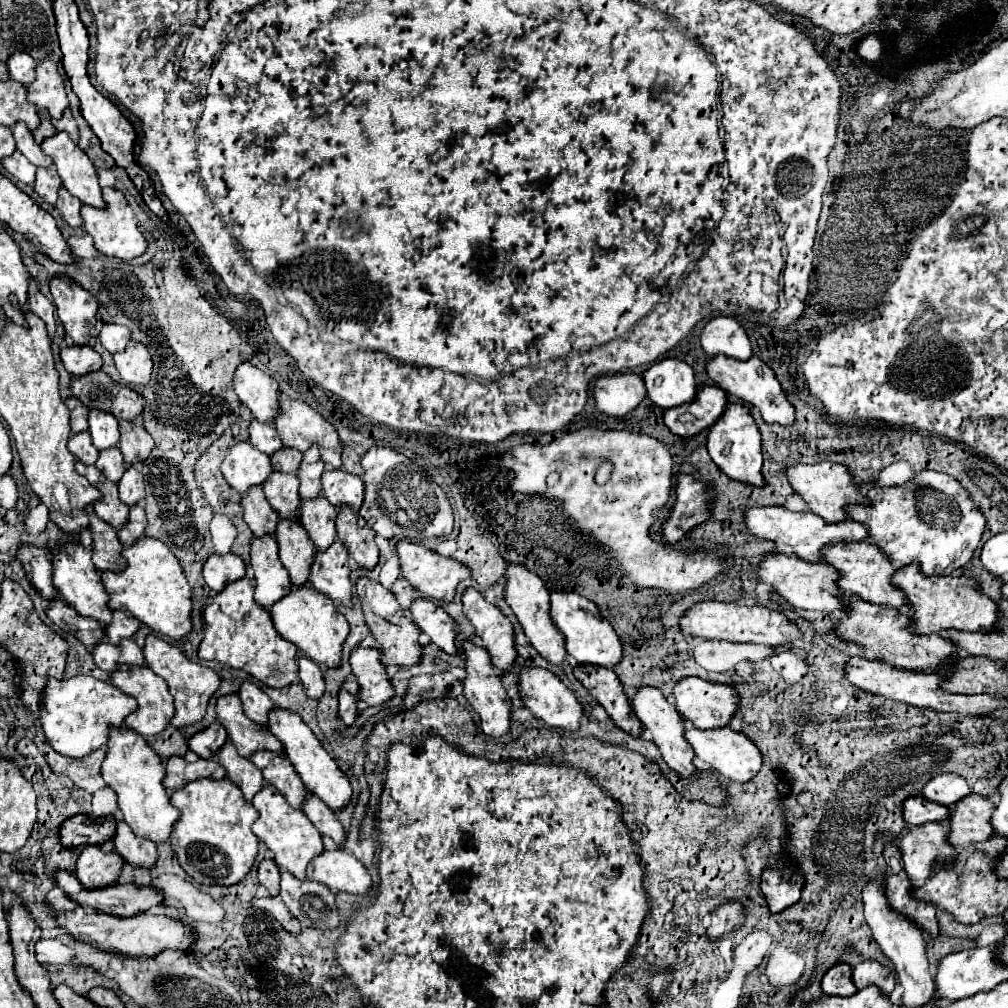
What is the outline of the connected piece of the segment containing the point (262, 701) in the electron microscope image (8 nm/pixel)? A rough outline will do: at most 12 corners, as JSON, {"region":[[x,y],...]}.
{"region":[[254,684],[238,692],[244,712],[260,726],[276,704]]}

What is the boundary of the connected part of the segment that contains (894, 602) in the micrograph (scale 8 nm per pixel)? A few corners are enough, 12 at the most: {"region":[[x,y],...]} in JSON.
{"region":[[870,542],[830,544],[826,562],[844,594],[900,608],[896,568]]}

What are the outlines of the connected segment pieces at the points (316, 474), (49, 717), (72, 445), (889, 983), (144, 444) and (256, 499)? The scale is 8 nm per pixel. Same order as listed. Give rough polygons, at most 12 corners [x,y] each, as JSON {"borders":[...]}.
{"borders":[[[318,446],[304,454],[298,470],[302,500],[322,494],[324,462]],[[94,676],[48,680],[42,728],[62,756],[108,742],[138,708]],[[88,432],[72,434],[70,452],[84,462],[94,464],[98,450]],[[876,960],[854,968],[858,990],[876,984],[884,994],[896,986],[894,976]],[[120,422],[126,466],[148,460],[154,440],[140,422]],[[262,488],[244,498],[244,522],[254,536],[274,534],[278,514]]]}

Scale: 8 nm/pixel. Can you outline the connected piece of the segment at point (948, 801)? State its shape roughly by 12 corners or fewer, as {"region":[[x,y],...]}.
{"region":[[940,774],[922,788],[926,800],[954,806],[970,790],[956,774]]}

